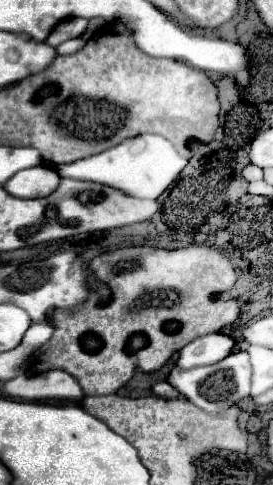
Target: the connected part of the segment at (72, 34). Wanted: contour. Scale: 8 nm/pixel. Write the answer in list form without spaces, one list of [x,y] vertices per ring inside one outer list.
[[[84,18],[64,20],[64,22],[60,22],[60,24],[50,32],[50,36],[46,38],[46,44],[50,44],[52,48],[56,48],[56,46],[60,46],[62,42],[66,42],[66,40],[70,40],[70,38],[78,38],[84,30],[86,30],[86,20],[84,20]]]

